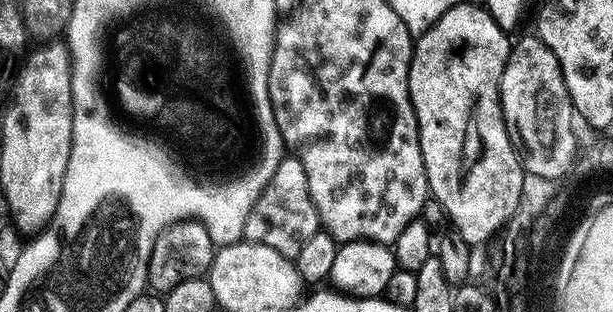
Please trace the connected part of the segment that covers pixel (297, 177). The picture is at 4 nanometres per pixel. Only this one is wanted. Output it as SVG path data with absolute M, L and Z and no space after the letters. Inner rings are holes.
M284 155L277 170L273 170L273 178L269 178L265 190L261 190L257 202L253 202L249 218L245 218L243 240L249 244L269 246L277 250L277 254L293 258L320 228L317 206L313 206L309 194L309 178L305 178L305 166L301 166L298 155Z

